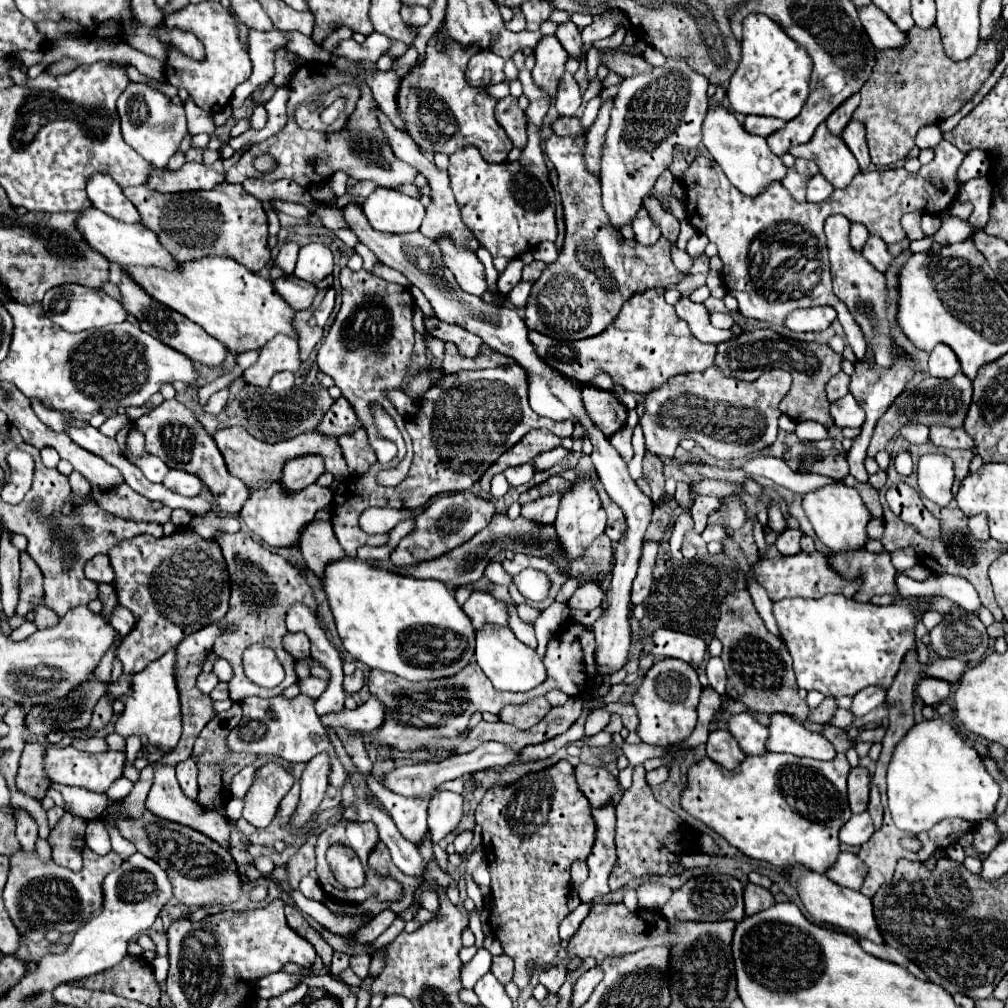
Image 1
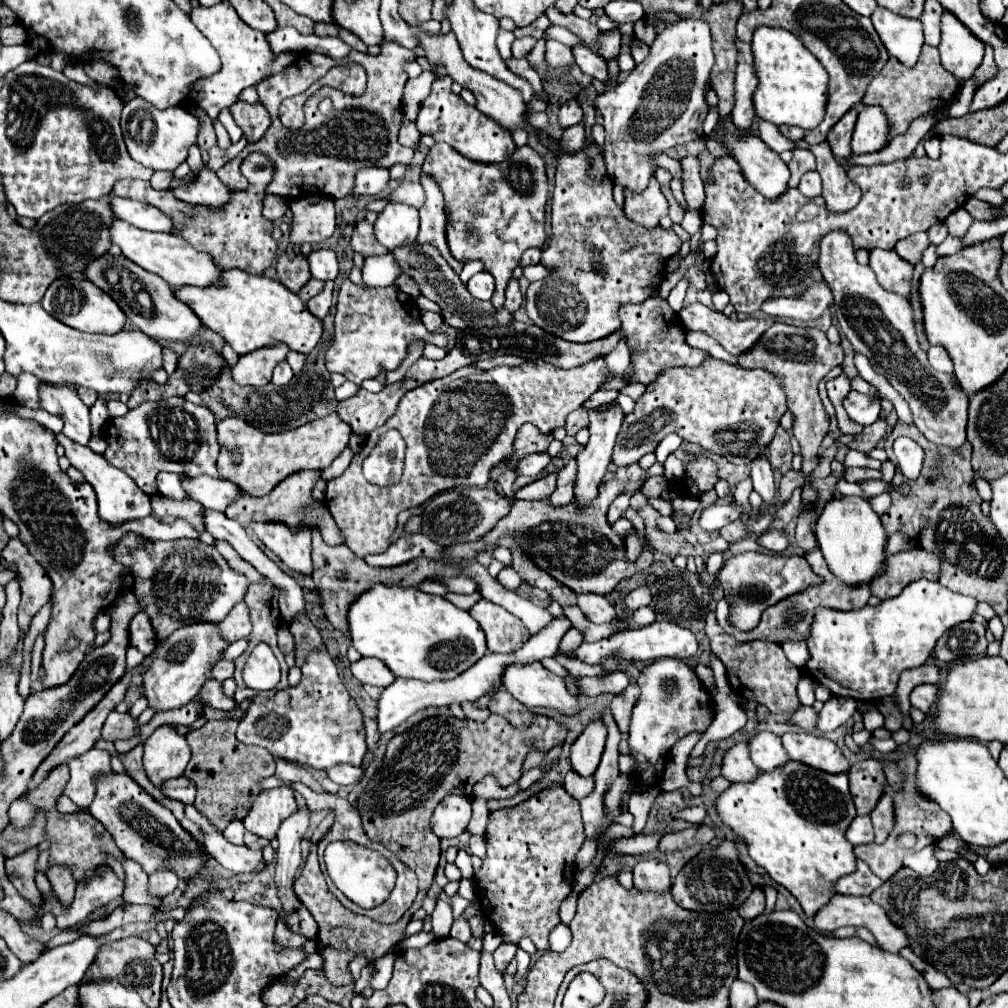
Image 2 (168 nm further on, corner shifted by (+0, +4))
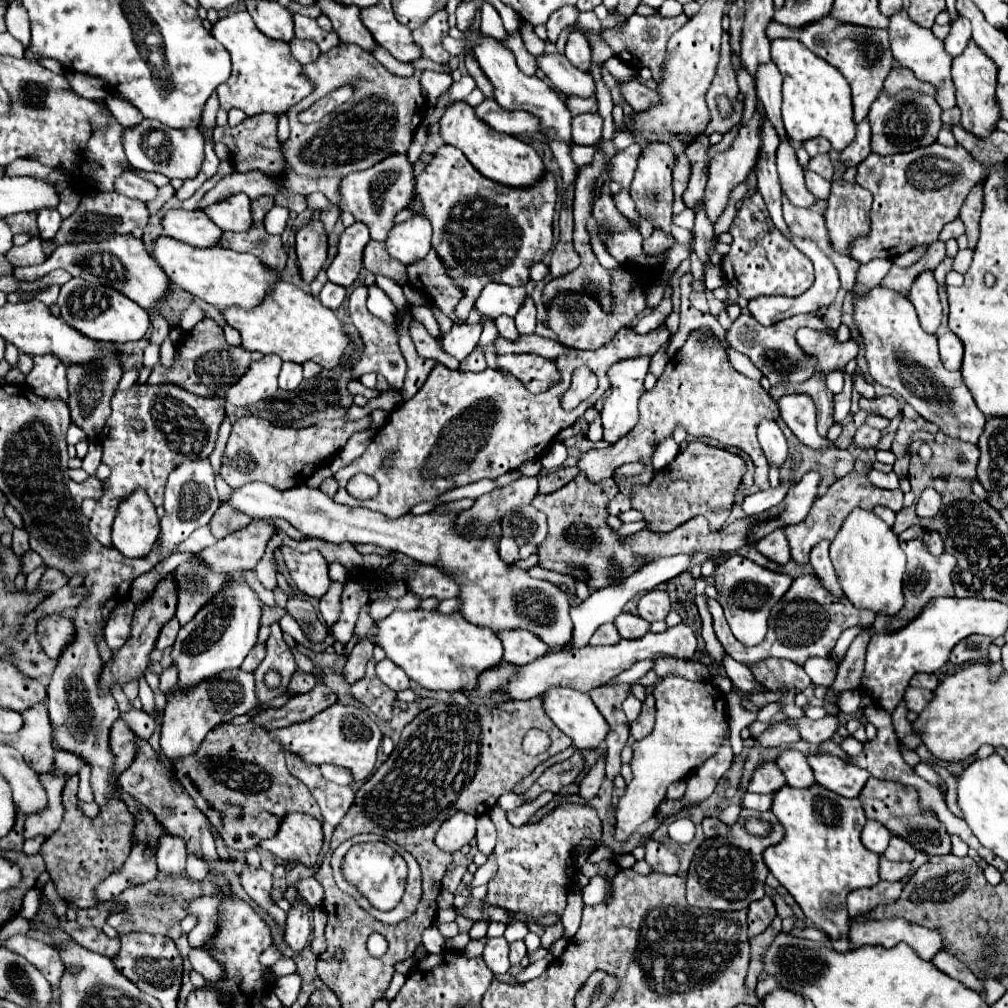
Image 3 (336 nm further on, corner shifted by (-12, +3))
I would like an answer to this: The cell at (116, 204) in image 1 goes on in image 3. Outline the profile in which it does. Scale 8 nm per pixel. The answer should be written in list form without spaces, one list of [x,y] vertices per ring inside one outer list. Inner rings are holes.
[[[168,210],[162,218],[162,230],[166,236],[198,248],[216,246],[222,236],[222,230],[216,228],[216,224],[212,224],[202,210]]]

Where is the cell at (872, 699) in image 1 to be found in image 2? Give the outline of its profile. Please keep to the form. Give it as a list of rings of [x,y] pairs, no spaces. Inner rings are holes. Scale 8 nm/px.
[[[832,697],[830,701],[824,703],[822,711],[818,713],[818,721],[816,721],[816,729],[822,733],[834,731],[836,727],[844,725],[852,715],[856,713],[856,701],[848,699],[848,697]]]

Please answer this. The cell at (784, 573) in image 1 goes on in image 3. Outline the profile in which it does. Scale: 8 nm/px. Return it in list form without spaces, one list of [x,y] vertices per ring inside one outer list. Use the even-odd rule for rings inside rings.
[[[734,554],[726,558],[722,564],[718,564],[714,572],[714,584],[720,594],[718,602],[724,608],[726,620],[732,628],[732,634],[746,646],[756,646],[764,640],[768,630],[768,616],[772,606],[788,592],[792,586],[792,576],[782,572],[772,572],[740,554]]]

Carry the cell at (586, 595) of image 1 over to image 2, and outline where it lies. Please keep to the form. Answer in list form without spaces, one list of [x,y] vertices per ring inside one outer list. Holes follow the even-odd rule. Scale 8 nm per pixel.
[[[582,593],[578,595],[578,607],[592,623],[612,623],[618,617],[616,609],[608,603],[604,595]]]

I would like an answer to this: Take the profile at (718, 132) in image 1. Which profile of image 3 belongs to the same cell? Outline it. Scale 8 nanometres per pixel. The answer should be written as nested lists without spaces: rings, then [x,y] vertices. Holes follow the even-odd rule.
[[[780,144],[776,150],[776,166],[780,176],[780,186],[784,196],[794,204],[806,208],[808,204],[814,204],[816,198],[808,192],[804,184],[804,168],[796,160],[796,152],[790,144]]]

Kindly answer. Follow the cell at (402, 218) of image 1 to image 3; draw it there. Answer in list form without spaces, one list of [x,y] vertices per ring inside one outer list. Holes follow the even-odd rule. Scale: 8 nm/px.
[[[414,214],[410,220],[396,224],[386,240],[386,250],[392,258],[400,260],[402,264],[412,264],[424,258],[430,250],[432,240],[432,226],[428,224],[426,216]]]

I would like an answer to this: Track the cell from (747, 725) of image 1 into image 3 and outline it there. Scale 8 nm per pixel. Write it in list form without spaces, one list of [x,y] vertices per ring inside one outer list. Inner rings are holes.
[[[780,750],[776,758],[778,768],[786,776],[786,784],[794,788],[808,788],[814,784],[812,768],[808,768],[806,756],[798,750]]]

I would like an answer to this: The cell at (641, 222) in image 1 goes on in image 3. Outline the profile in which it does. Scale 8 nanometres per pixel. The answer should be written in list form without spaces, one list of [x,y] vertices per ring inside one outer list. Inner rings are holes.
[[[652,144],[646,148],[638,158],[638,168],[634,174],[634,180],[630,184],[630,196],[636,202],[636,210],[640,216],[644,216],[648,222],[654,224],[654,228],[670,230],[672,224],[672,186],[670,186],[670,174],[674,166],[674,152],[666,144]]]

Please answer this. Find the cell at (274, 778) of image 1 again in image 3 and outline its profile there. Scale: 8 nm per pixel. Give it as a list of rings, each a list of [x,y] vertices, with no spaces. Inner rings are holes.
[[[288,812],[272,838],[258,844],[262,850],[276,854],[282,860],[296,860],[302,864],[316,864],[322,848],[322,826],[316,818],[302,812]]]

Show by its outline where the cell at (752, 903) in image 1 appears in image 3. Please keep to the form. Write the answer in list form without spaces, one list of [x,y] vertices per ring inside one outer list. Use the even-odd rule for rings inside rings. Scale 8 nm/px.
[[[764,896],[762,900],[756,900],[750,904],[748,908],[748,936],[756,936],[762,930],[766,930],[772,922],[772,918],[776,916],[776,908],[770,896]]]

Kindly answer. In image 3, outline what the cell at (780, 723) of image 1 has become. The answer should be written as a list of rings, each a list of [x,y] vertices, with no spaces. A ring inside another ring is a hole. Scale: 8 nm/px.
[[[808,754],[806,756],[810,768],[814,770],[816,782],[824,784],[832,792],[840,796],[854,798],[864,788],[870,774],[854,764],[848,764],[832,754]]]

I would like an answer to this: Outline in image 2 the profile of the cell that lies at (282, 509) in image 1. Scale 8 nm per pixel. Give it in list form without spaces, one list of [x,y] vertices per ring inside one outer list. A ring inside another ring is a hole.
[[[252,523],[250,527],[254,535],[292,571],[300,575],[312,575],[308,529],[300,529],[294,533],[292,527],[284,523]]]

